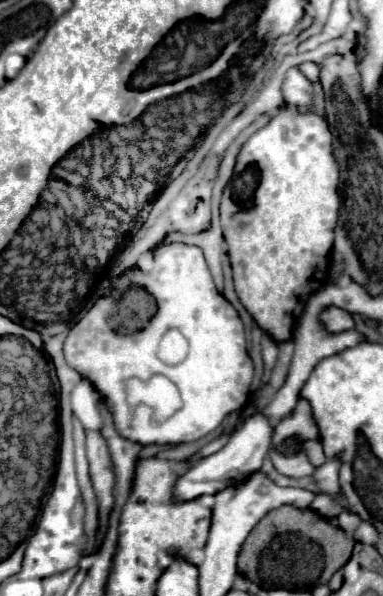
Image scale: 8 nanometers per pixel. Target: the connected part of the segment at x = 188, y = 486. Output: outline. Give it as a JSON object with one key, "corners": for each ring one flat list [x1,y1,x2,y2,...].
{"corners":[[259,413,249,417,249,421,245,421,229,437,229,441,223,449,201,459,197,465,191,465,189,471,185,471,185,475,181,475,177,479,177,483,173,487,173,501,191,501,201,495,217,495,219,491,223,491,227,487,235,487,241,481,245,481,247,477,251,477,253,473,257,473,269,451,269,433,273,433,273,425,269,425,269,421,265,421,265,417,261,417]]}

